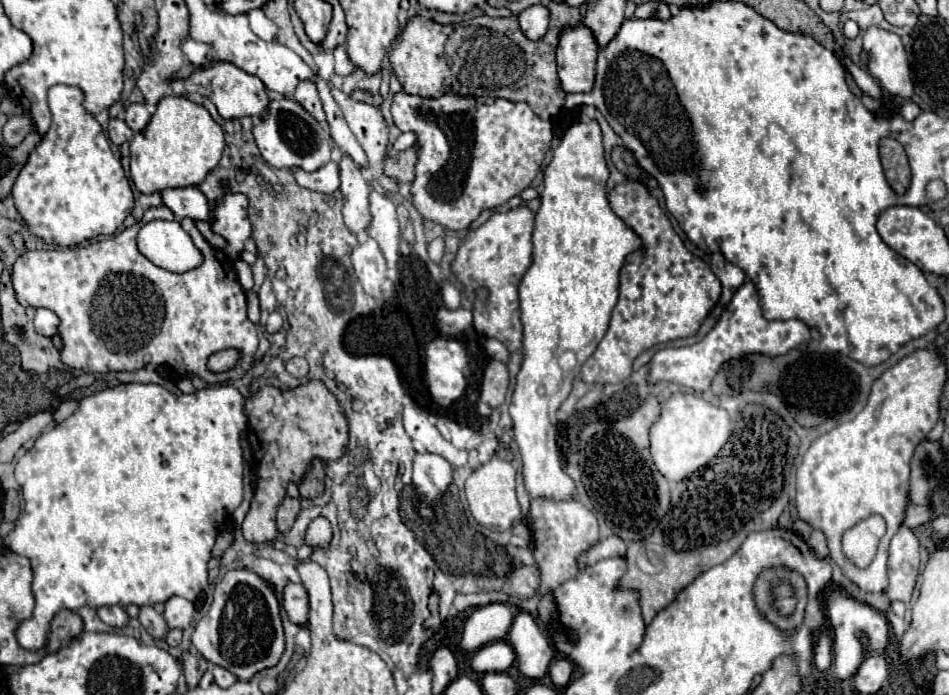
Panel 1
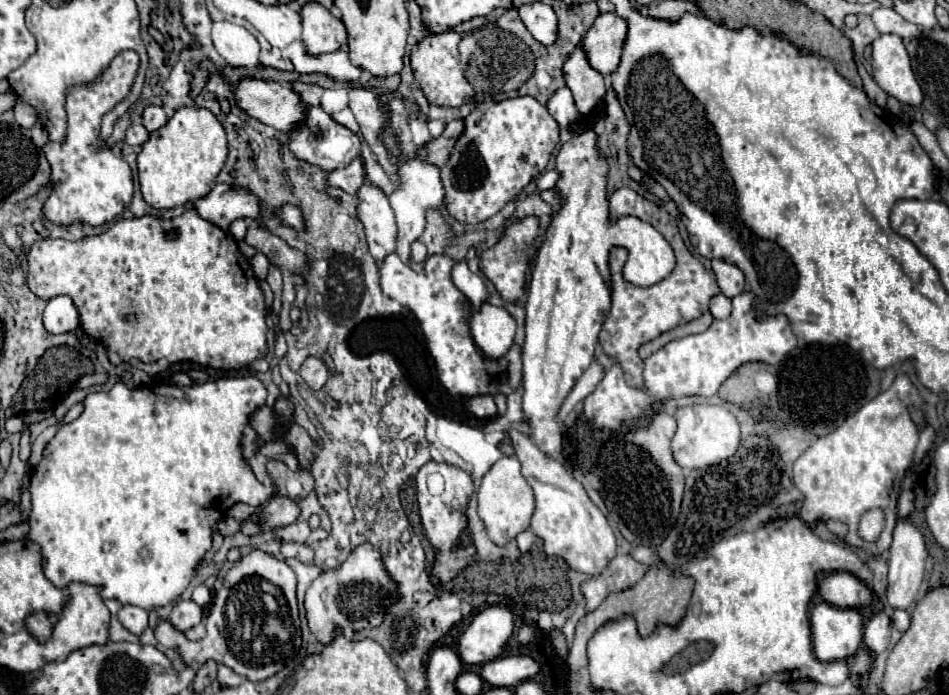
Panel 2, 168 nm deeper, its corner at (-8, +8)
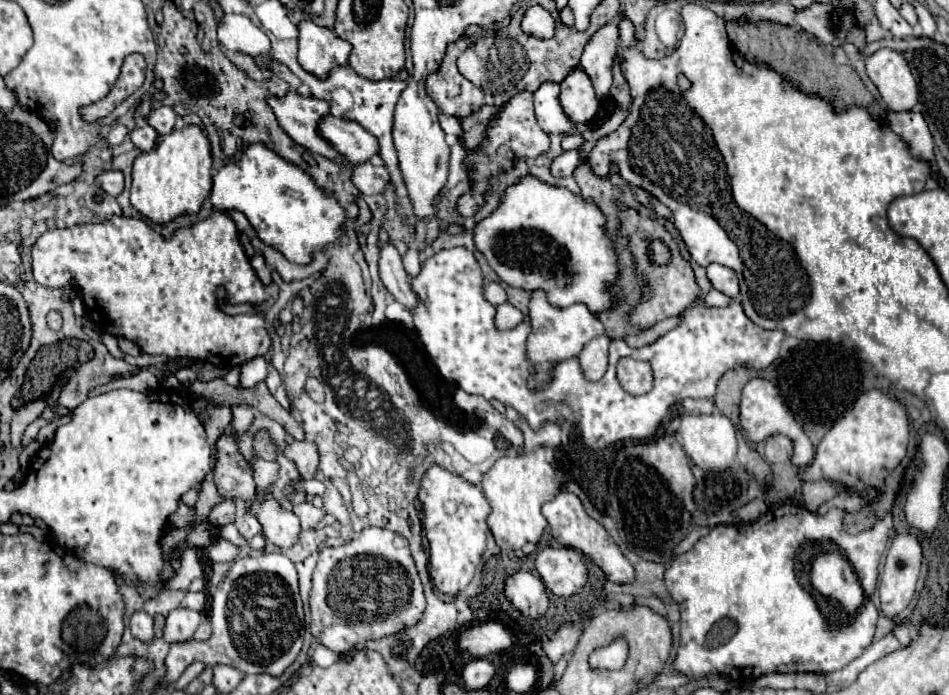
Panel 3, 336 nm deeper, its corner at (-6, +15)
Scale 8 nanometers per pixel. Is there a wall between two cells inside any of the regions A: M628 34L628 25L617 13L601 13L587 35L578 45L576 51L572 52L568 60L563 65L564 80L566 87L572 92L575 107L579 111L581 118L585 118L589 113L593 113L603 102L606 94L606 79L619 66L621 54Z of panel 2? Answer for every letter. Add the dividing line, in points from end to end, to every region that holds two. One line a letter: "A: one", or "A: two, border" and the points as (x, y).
A: two, border (582, 45), (582, 51), (588, 64), (606, 78)

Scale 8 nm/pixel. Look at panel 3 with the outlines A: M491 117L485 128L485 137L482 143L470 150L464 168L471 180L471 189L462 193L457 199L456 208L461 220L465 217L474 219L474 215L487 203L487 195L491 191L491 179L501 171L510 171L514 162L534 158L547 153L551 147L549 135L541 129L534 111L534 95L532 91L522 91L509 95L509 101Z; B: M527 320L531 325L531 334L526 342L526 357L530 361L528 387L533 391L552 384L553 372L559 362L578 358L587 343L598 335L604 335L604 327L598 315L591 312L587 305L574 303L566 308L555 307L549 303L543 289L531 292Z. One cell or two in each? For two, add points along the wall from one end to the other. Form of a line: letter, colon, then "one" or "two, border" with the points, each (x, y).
A: one
B: one

